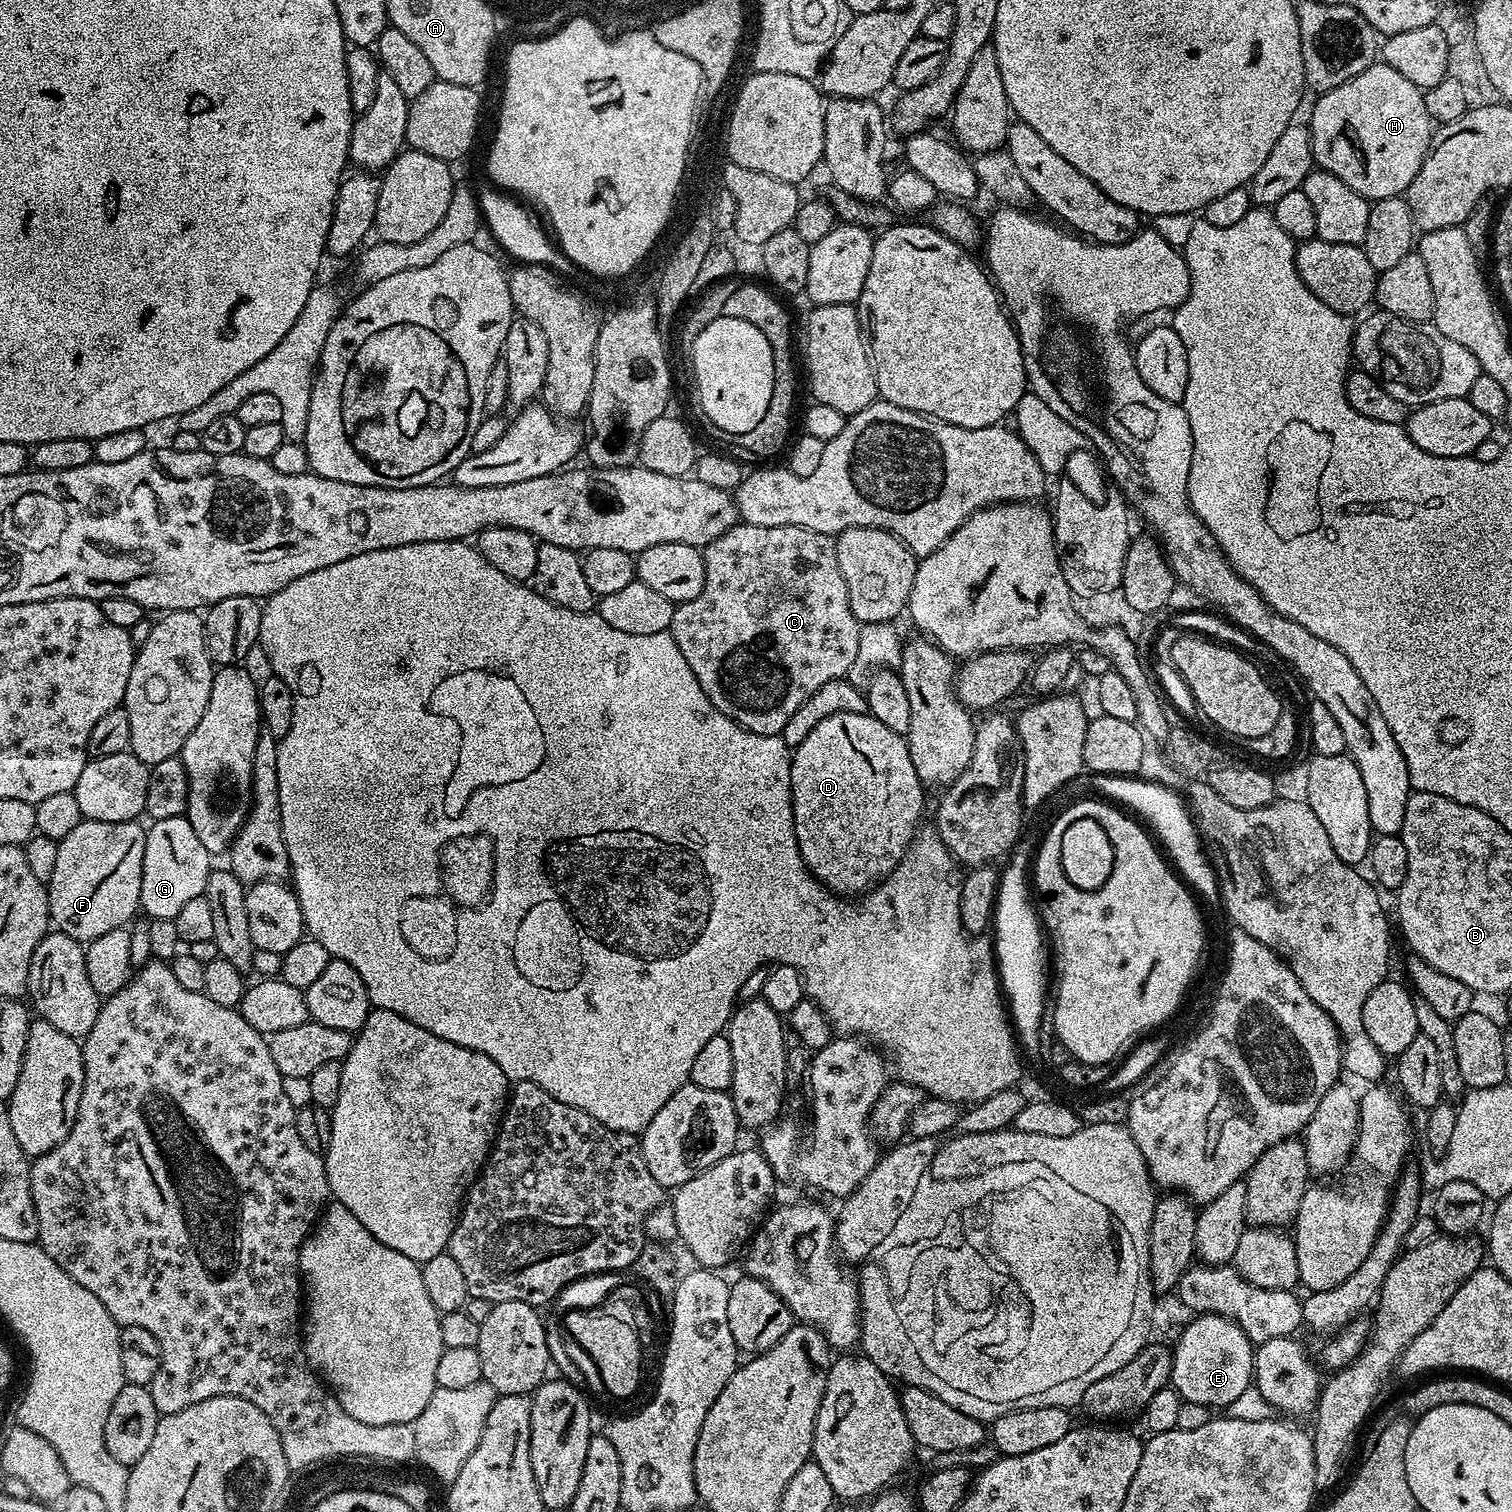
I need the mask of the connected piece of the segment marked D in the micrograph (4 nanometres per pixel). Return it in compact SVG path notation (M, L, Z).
M839 712L822 718L822 722L802 738L791 757L794 834L804 864L829 893L844 898L855 897L852 896L855 892L867 893L899 866L921 827L926 788L920 783L914 762L910 762L907 739L890 730L890 726L882 726L882 722L868 712Z

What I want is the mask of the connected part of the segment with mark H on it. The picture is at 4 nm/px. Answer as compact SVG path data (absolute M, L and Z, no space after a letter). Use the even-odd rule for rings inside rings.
M1377 62L1342 86L1323 93L1317 100L1320 101L1312 108L1310 123L1315 167L1342 178L1350 190L1362 194L1369 202L1407 193L1410 182L1414 182L1422 162L1428 156L1434 135L1434 121L1426 114L1421 88L1414 86L1410 78L1402 78L1402 74L1398 74L1398 70L1389 64Z

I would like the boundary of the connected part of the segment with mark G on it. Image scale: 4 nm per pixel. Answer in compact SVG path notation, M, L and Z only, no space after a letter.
M187 815L155 821L144 834L142 854L142 890L140 908L145 917L154 920L175 920L182 906L204 895L206 878L212 873L214 856L202 846Z

